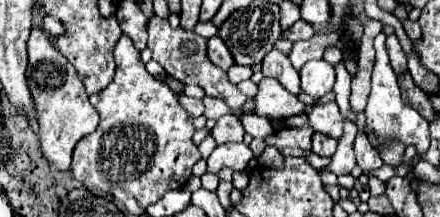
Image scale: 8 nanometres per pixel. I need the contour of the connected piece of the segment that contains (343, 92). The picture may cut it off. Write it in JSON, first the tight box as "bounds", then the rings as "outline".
{"bounds":[333,61,357,123],"outline":[[[343,61],[335,67],[337,71],[337,81],[333,85],[333,91],[337,95],[337,105],[341,109],[341,115],[345,119],[353,119],[357,123],[357,117],[351,113],[351,103],[349,103],[349,95],[351,95],[351,75],[347,75],[347,69],[343,65]]]}

